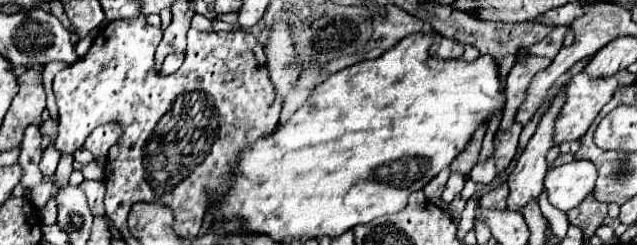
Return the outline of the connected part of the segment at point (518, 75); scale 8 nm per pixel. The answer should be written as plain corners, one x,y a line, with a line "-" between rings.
526,57
524,61
516,61
514,69
510,71
510,75
506,79
506,109
504,109
504,119
500,123
500,131
504,127
508,127
510,123
514,123
516,109
524,101
528,83
532,81
532,77
538,71
546,69
550,63
552,63
550,59
530,59
530,57

